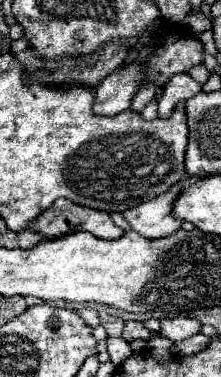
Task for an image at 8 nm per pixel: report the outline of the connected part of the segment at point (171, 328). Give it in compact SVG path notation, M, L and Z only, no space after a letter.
M176 317L176 319L162 319L160 335L168 337L170 341L184 341L192 335L198 335L202 329L202 323L188 317Z

